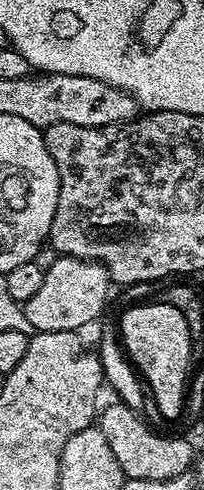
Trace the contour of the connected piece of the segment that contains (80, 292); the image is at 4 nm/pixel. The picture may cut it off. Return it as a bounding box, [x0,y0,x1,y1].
[24,257,112,332]

